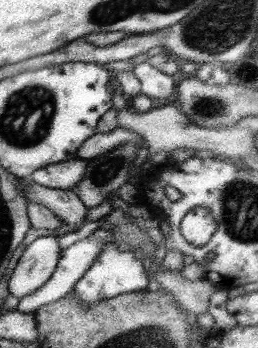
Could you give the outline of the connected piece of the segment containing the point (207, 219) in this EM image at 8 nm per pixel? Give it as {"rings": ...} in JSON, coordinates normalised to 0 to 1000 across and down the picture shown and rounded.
{"rings":[[[744,598],[702,632],[698,661],[748,707],[795,707],[837,664],[837,632],[798,598]]]}

